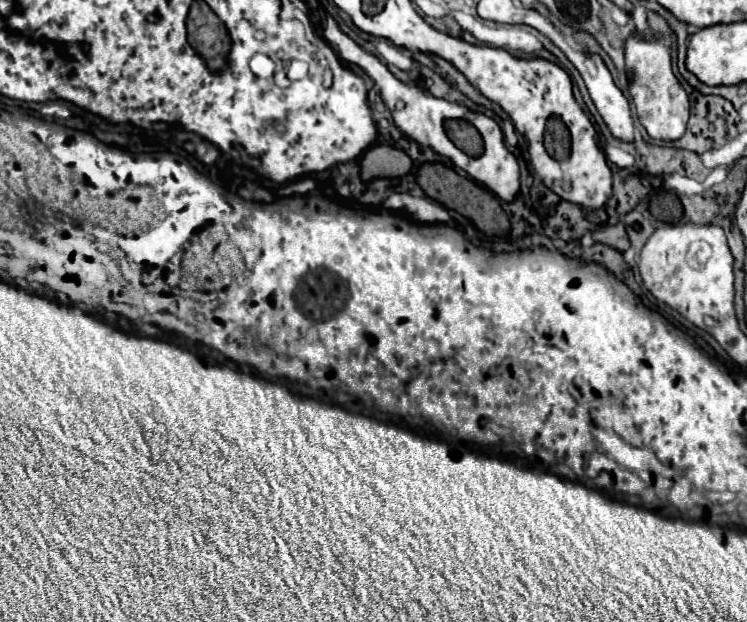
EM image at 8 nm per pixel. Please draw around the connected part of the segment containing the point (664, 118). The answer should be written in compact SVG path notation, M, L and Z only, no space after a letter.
M631 35L625 43L625 63L627 63L627 79L629 93L637 107L637 115L641 125L653 139L675 141L685 133L689 119L689 97L677 77L673 75L671 63L671 43L659 35L655 39L643 39L639 35Z

